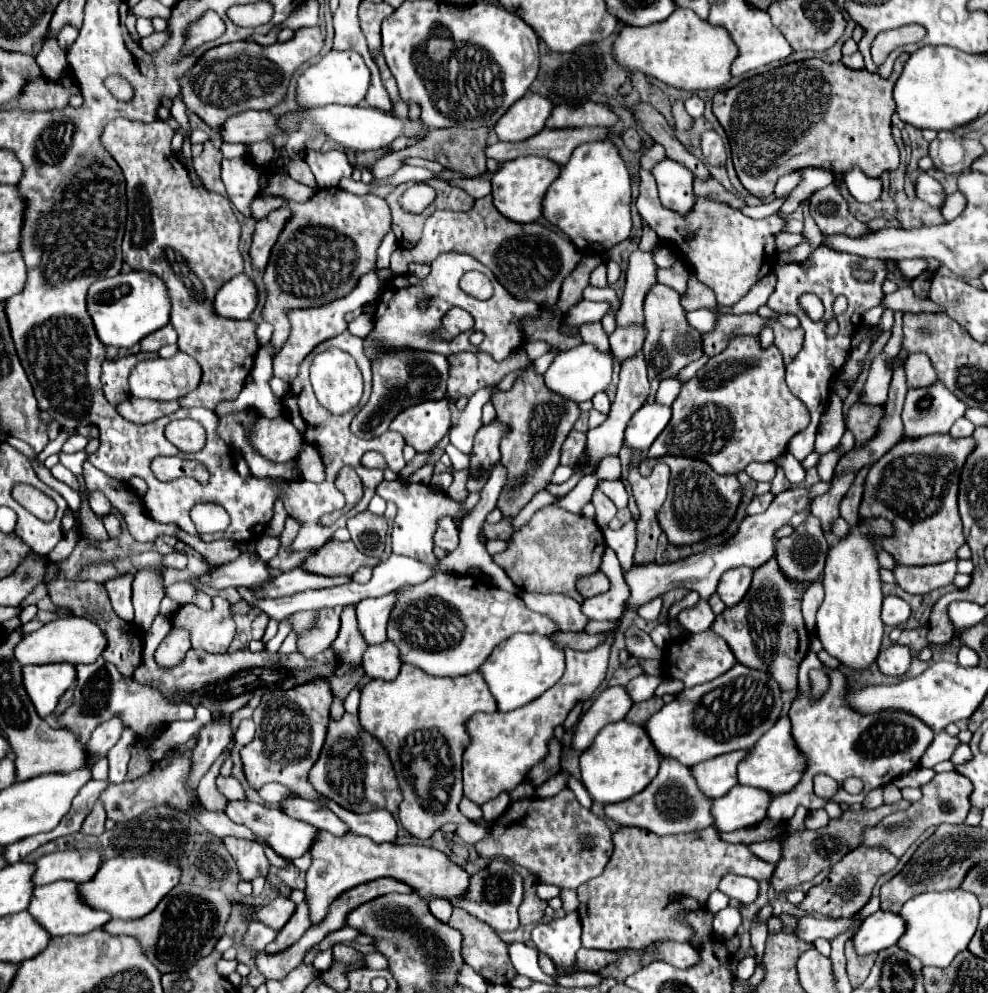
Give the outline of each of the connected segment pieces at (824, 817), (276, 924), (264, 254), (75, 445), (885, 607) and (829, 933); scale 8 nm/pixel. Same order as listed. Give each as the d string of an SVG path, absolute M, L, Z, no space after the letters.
M824 809L812 811L805 819L805 826L810 830L817 830L826 826L830 818Z
M278 896L270 904L262 906L258 912L254 912L252 920L262 920L264 924L270 924L270 928L278 928L280 930L290 920L294 910L296 910L296 904L290 898Z
M282 206L278 210L270 212L266 218L258 220L254 240L252 240L252 248L250 248L250 258L252 258L252 264L256 268L266 268L272 246L276 244L282 228L286 226L286 222L290 218L292 218L292 210L288 206Z
M74 434L72 438L66 440L62 452L78 452L78 450L84 450L86 444L88 444L88 438L84 438L84 436L80 436L80 434Z
M886 596L882 604L882 622L886 626L902 626L910 618L910 606L896 596Z
M806 914L806 916L798 918L798 936L806 942L814 942L818 938L832 942L836 936L840 936L844 932L850 932L852 936L856 936L860 922L862 920L854 920L854 918L832 920L832 918L816 918L816 916Z

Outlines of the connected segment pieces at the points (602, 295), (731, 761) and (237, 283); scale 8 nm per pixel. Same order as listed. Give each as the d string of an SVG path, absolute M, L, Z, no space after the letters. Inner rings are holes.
M588 284L588 286L584 288L584 298L586 298L586 300L594 300L594 302L610 302L610 304L612 304L612 310L618 312L620 300L618 300L616 292L614 292L610 286L606 286L606 288L596 288L596 286L590 286L590 284Z
M736 750L722 756L716 756L712 760L700 762L692 768L694 778L698 780L698 786L706 796L720 798L724 796L732 786L738 784L736 766L748 756L748 750Z
M238 274L216 294L216 312L234 320L248 320L258 304L256 284L246 276Z

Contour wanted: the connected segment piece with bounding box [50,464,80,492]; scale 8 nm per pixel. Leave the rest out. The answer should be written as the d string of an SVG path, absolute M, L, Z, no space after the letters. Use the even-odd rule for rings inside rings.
M56 464L50 472L52 472L52 476L54 476L56 480L60 480L60 482L68 484L72 490L76 490L76 492L78 492L78 486L80 486L80 484L78 484L78 478L76 478L68 468L64 468L62 464Z

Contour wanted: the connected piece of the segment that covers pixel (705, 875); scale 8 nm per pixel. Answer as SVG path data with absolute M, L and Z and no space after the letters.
M620 826L618 832L612 836L614 840L614 854L606 864L602 876L588 880L578 888L578 916L582 920L582 946L589 949L617 951L624 948L644 948L654 940L672 938L678 942L690 940L690 928L684 922L678 922L680 912L702 910L710 892L718 888L718 880L724 874L738 874L748 876L754 880L770 880L774 872L774 864L768 864L756 858L748 846L744 844L728 844L722 842L714 828L706 828L702 832L690 834L672 834L672 836L658 836L644 828L634 826Z

